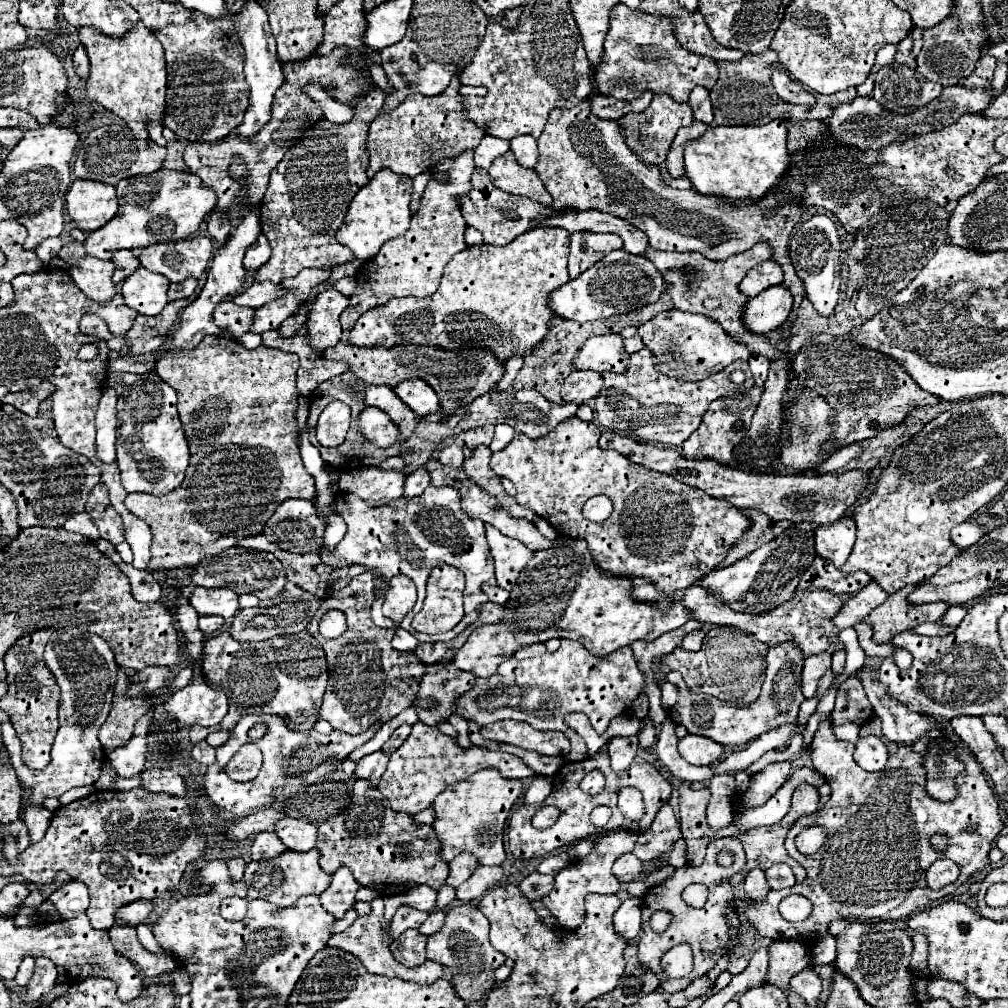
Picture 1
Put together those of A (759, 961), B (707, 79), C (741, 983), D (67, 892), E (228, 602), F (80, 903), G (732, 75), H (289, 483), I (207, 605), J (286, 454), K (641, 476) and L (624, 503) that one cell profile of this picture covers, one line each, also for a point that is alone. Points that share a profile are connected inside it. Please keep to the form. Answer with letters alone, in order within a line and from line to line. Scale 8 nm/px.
A C
B
D F
E I
G
H J
K L

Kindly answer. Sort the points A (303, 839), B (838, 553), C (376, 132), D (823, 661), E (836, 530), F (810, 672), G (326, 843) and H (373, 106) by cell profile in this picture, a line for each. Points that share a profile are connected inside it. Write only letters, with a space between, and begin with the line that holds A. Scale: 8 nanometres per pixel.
A
B E
C
D F
G
H

